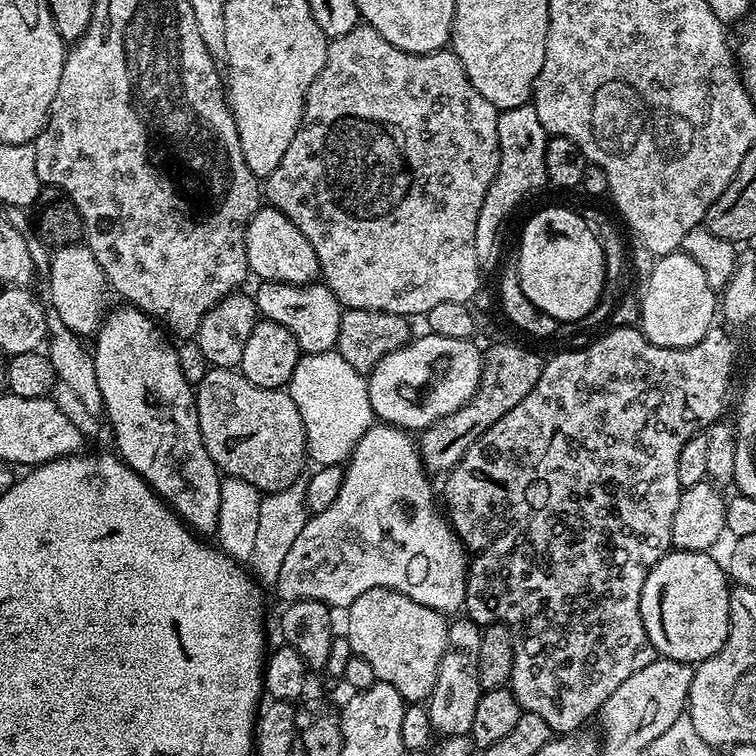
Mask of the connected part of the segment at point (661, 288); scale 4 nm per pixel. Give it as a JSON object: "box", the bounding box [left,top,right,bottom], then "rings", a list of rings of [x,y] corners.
{"box":[638,250,718,348],"rings":[[[677,250],[659,257],[655,261],[652,273],[648,276],[648,285],[644,288],[644,294],[639,297],[640,321],[638,327],[644,333],[646,339],[654,342],[654,346],[666,346],[667,348],[685,348],[702,342],[702,338],[714,326],[712,320],[718,316],[718,292],[706,282],[705,272],[699,268],[694,258],[687,256],[683,250]]]}

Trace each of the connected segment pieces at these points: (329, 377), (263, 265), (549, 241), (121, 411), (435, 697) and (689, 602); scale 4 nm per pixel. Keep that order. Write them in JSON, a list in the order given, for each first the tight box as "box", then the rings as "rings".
[{"box":[286,351,374,465],"rings":[[[338,351],[301,355],[298,366],[286,386],[306,430],[306,453],[317,465],[343,465],[358,446],[362,434],[374,423],[370,406],[370,390],[365,373],[354,370]]]},{"box":[246,206,321,284],"rings":[[[262,206],[250,218],[248,229],[246,230],[246,262],[248,263],[249,273],[257,281],[273,280],[283,284],[310,284],[321,275],[318,254],[314,254],[314,246],[282,214],[278,209],[271,206]]]},{"box":[520,208,605,322],"rings":[[[544,208],[536,212],[524,224],[524,233],[520,236],[520,281],[526,298],[538,306],[550,318],[559,322],[574,320],[580,322],[584,316],[594,310],[603,294],[605,282],[604,248],[596,229],[584,219],[579,211],[571,212],[568,208]]]},{"box":[90,307,222,538],"rings":[[[120,307],[124,308],[116,308],[112,313],[109,311],[96,329],[96,353],[90,361],[90,367],[96,373],[98,390],[102,394],[103,415],[112,423],[112,436],[116,439],[117,448],[115,451],[193,532],[204,538],[211,537],[218,526],[222,473],[202,442],[193,385],[188,384],[182,375],[182,366],[178,366],[177,345],[169,339],[165,329],[137,308]]]},{"box":[426,619,482,737],"rings":[[[453,619],[446,634],[446,654],[442,654],[442,662],[438,666],[436,685],[432,687],[432,695],[426,701],[430,714],[433,733],[441,737],[454,734],[469,735],[474,726],[474,713],[478,711],[478,698],[481,694],[478,662],[482,654],[482,628],[473,620]]]},{"box":[640,550,730,666],"rings":[[[670,550],[648,571],[640,613],[661,657],[695,666],[722,650],[730,626],[730,577],[714,557],[706,552]]]}]

